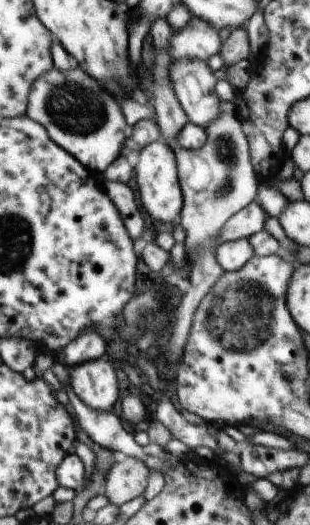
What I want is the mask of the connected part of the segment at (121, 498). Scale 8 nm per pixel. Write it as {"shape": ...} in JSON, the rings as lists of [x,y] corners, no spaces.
{"shape":[[[118,457],[106,476],[104,495],[119,508],[145,492],[151,471],[135,457]]]}

